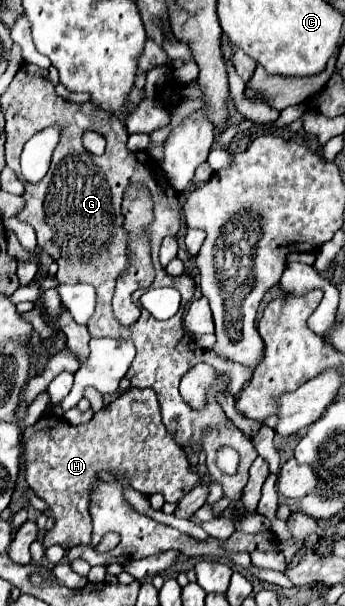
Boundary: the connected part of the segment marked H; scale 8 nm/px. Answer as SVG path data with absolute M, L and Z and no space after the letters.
M132 387L130 391L122 393L116 401L112 401L108 407L100 409L96 417L92 417L92 423L86 425L70 425L64 417L54 417L54 415L42 415L32 427L24 429L22 435L24 443L24 467L26 467L26 481L30 489L48 503L50 515L54 515L56 525L44 535L44 545L62 545L64 549L70 549L74 545L88 545L92 527L90 527L90 495L94 481L100 477L100 473L112 473L120 475L130 481L130 485L144 493L150 495L150 505L154 509L164 505L164 497L170 503L176 503L180 497L184 497L196 483L198 483L198 473L190 467L184 449L180 449L172 437L168 435L166 427L162 425L160 417L160 405L158 397L152 389L136 389Z

